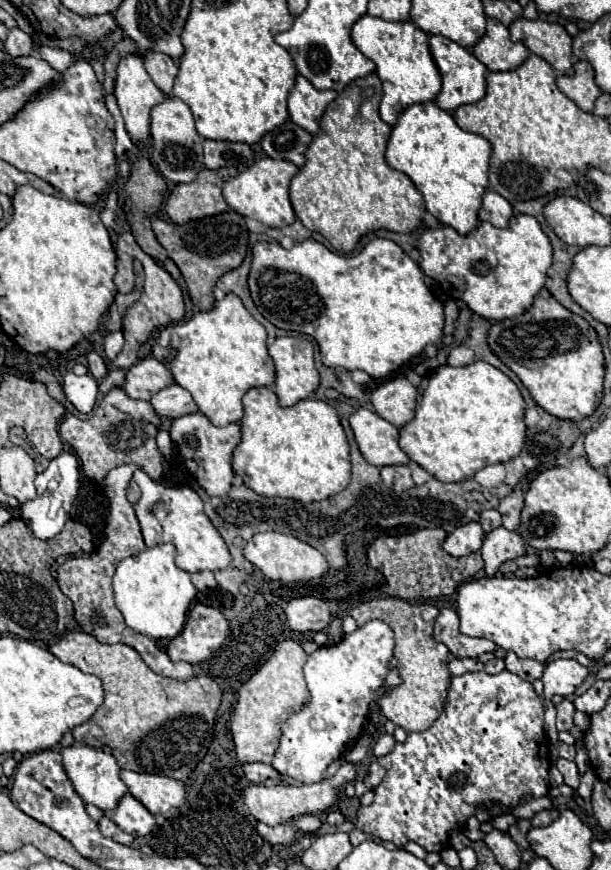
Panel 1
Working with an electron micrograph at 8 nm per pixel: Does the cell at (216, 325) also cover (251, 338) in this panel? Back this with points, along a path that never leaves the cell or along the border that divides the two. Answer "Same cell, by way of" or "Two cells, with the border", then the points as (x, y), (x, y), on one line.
Same cell, by way of (237, 329)

